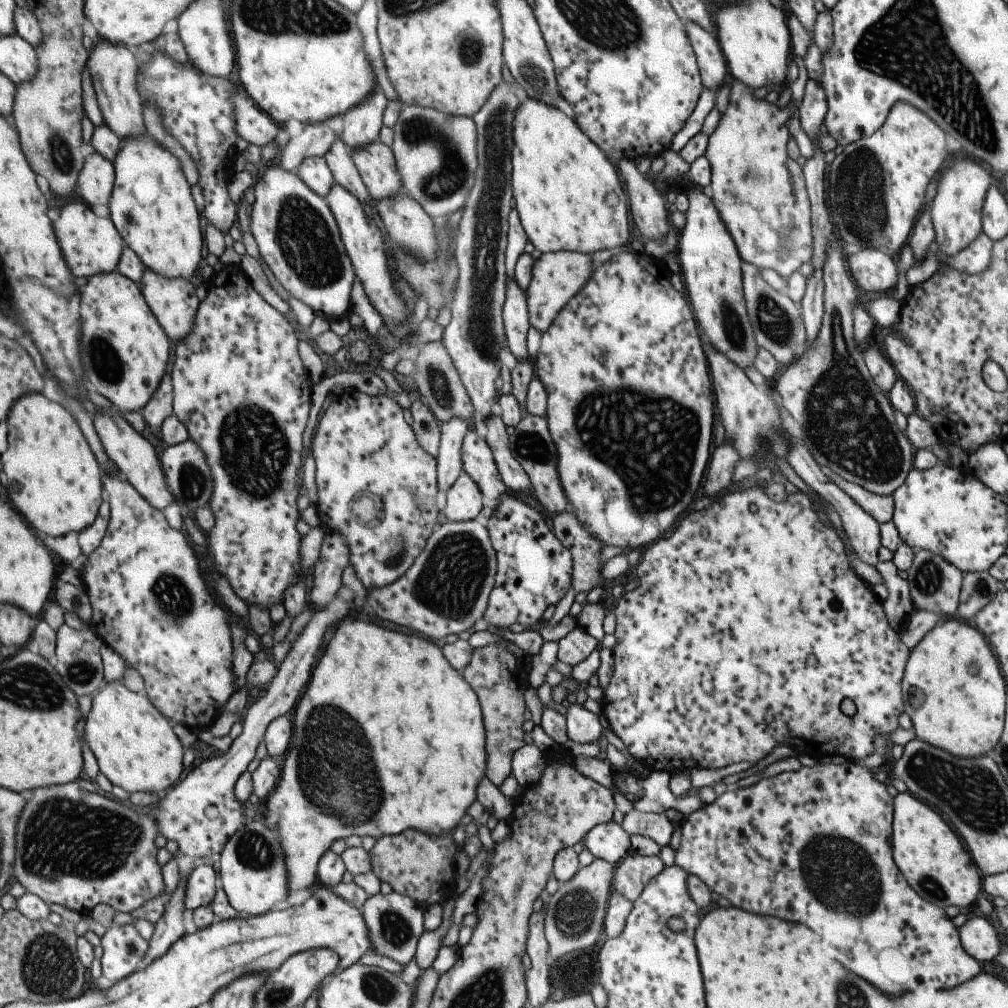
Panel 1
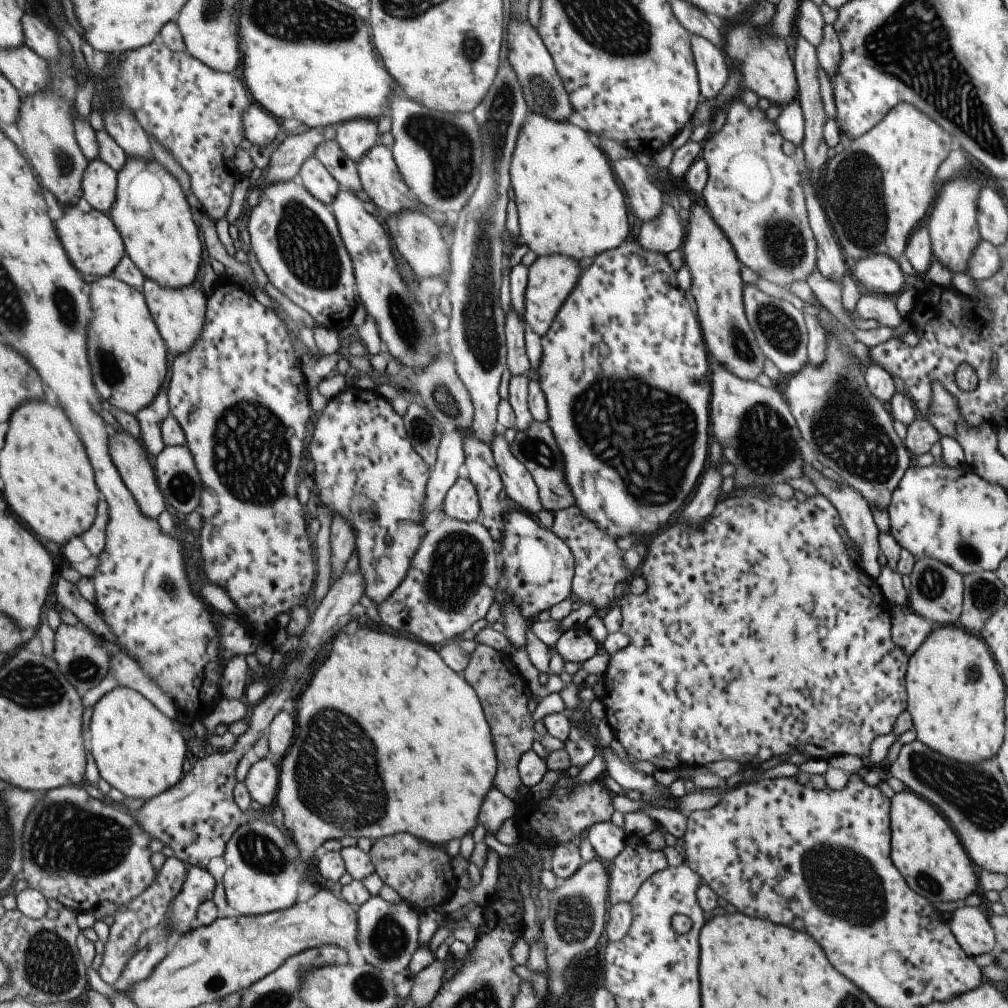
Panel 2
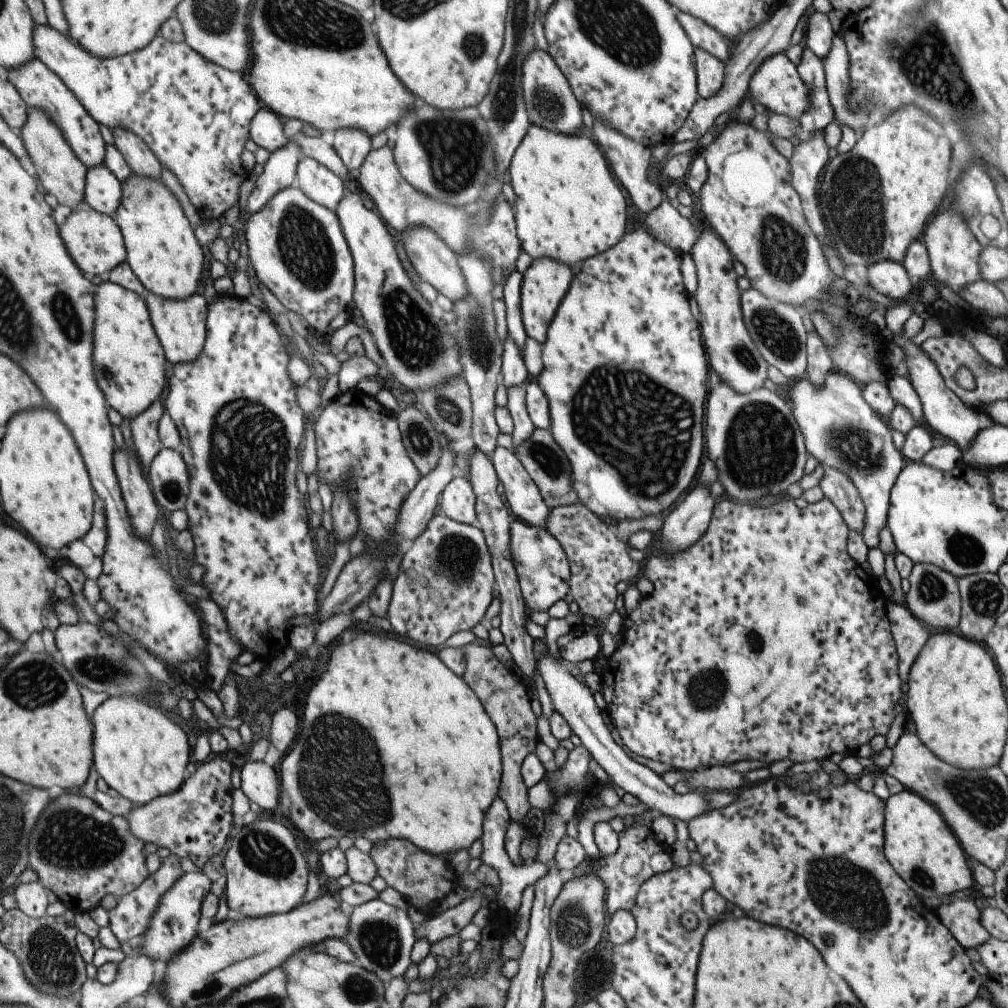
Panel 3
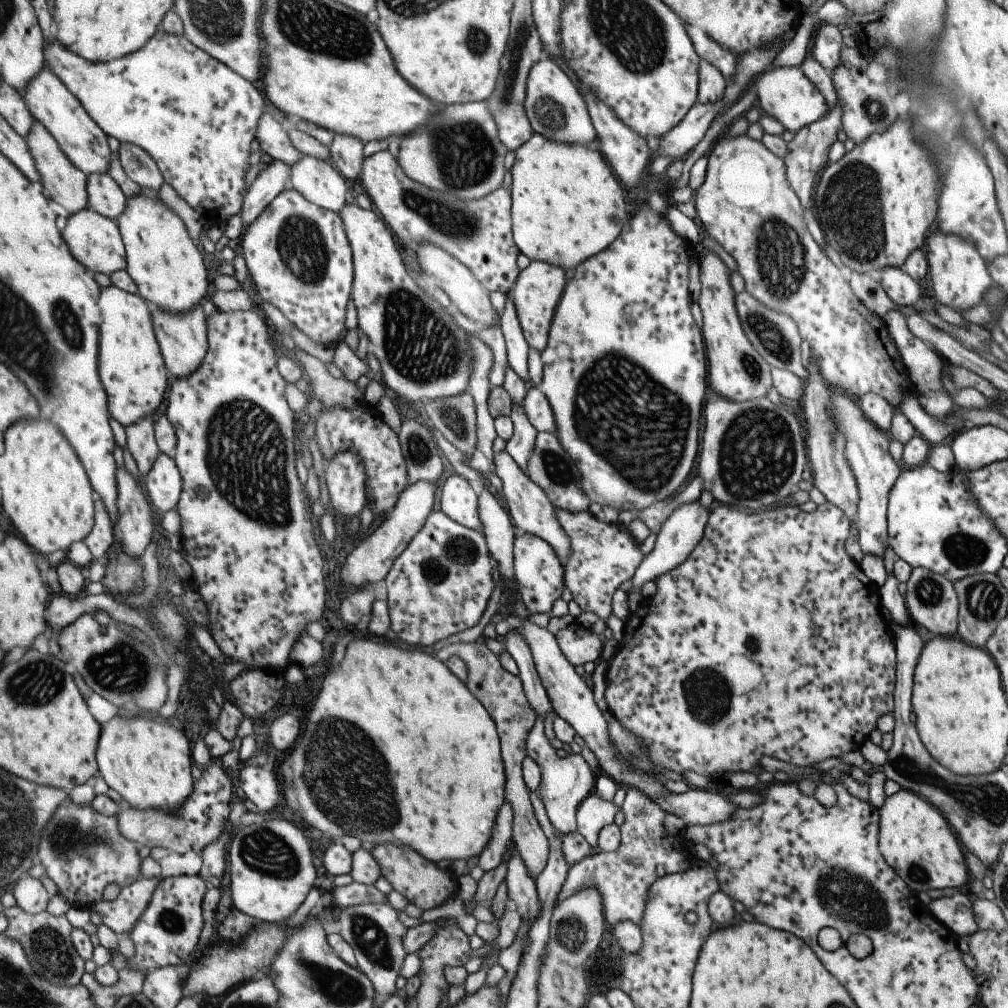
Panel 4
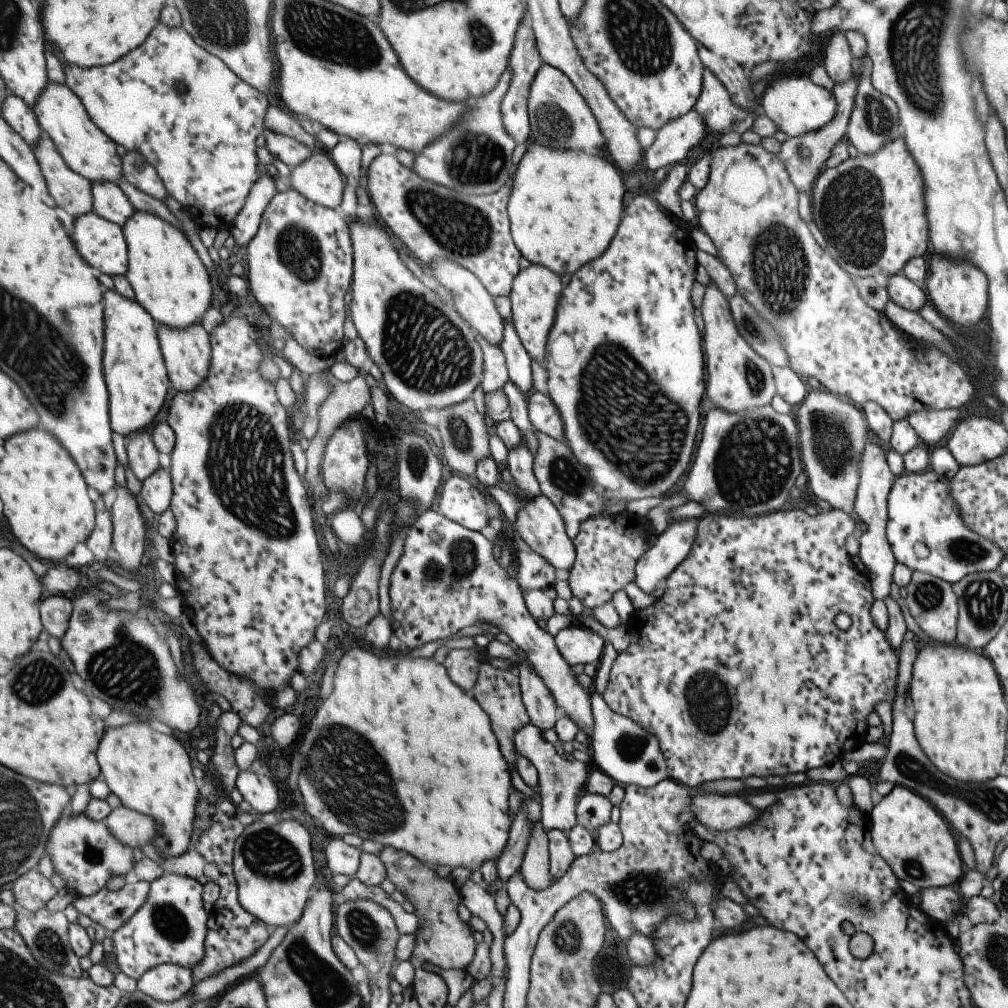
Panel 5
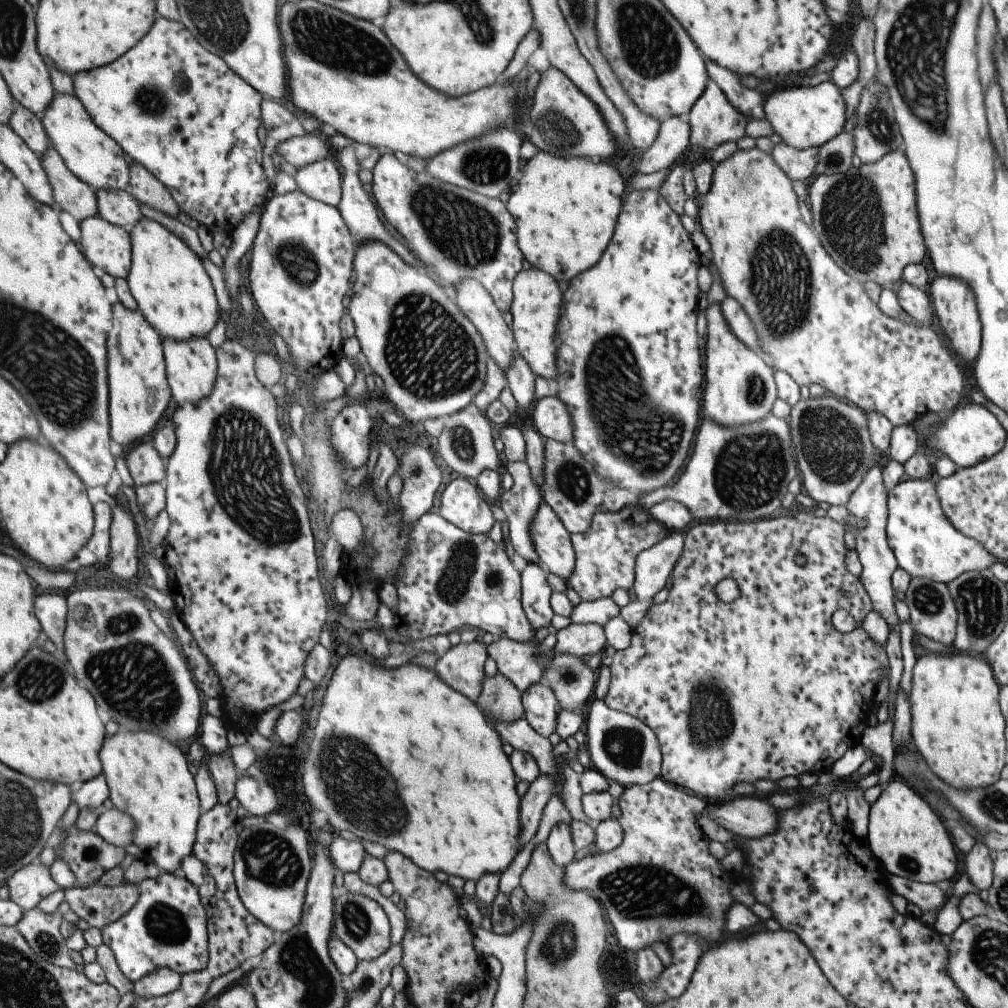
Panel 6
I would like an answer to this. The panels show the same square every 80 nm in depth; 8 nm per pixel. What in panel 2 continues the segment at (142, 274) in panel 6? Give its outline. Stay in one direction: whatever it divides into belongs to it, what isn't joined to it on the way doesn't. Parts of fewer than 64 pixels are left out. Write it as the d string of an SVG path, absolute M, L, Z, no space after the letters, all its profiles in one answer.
M128 156L125 166L117 172L117 200L109 214L113 216L113 222L119 227L124 237L128 255L135 264L139 265L147 279L152 278L163 286L174 289L192 285L199 274L199 266L203 260L203 244L201 244L199 228L191 212L191 204L187 200L186 192L179 179L157 159L145 157Z

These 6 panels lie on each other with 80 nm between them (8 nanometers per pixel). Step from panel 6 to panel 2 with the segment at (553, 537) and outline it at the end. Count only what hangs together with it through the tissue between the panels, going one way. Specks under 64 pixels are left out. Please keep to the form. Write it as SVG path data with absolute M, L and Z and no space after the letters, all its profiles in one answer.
M498 429L490 440L489 448L497 467L503 490L517 506L525 508L527 514L535 517L540 509L540 499L536 484L527 469L512 454L509 444L503 439L503 431Z

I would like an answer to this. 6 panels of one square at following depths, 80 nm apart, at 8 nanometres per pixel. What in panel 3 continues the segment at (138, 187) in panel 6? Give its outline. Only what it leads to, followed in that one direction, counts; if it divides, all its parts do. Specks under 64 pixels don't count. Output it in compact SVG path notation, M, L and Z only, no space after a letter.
M113 127L114 144L125 155L133 173L161 179L162 162L146 142L131 129Z

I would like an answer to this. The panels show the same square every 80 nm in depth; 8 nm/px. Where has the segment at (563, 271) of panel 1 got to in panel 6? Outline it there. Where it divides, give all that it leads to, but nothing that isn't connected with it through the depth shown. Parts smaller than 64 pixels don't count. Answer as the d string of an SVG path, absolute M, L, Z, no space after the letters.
M533 267L529 270L521 270L512 283L510 312L513 317L511 333L515 349L517 354L527 362L534 376L541 376L548 382L551 382L557 374L555 328L557 328L561 308L561 294L558 282L555 282L549 274Z

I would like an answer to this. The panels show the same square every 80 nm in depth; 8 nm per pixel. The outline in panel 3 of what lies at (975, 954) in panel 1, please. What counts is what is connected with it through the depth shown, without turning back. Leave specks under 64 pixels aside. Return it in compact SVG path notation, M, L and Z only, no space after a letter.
M955 900L950 904L941 904L935 912L941 924L964 949L975 949L990 938L990 934L981 926L980 910L973 901Z

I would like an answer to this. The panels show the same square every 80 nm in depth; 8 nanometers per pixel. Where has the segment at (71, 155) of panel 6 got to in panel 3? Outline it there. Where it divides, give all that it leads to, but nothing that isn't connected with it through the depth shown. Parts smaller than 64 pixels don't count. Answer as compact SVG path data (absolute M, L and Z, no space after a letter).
M37 57L35 61L27 61L24 65L21 65L20 69L9 69L7 72L3 68L2 73L17 87L29 109L42 108L61 127L64 135L68 138L69 144L89 168L104 164L108 144L101 136L96 118L89 114L80 98L73 94L73 91L58 74L55 74L54 70L51 70Z

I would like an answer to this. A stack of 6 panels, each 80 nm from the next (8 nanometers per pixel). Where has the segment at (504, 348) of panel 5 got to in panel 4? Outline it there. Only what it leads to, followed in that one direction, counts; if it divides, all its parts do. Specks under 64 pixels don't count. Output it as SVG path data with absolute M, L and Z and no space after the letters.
M506 296L503 312L500 313L500 329L506 346L506 362L512 371L524 381L528 378L528 344L523 336L514 307L514 302Z

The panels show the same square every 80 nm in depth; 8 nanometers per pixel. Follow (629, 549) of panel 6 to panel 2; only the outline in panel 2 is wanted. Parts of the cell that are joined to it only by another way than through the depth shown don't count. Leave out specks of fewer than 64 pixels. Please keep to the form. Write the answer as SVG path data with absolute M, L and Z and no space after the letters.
M573 504L567 508L552 513L552 522L549 529L565 546L569 547L574 560L574 573L570 582L570 592L581 598L579 604L591 602L594 612L598 608L605 608L614 598L615 584L631 574L631 570L623 568L621 564L622 550L615 545L615 539L605 531L599 530L592 522L585 518Z

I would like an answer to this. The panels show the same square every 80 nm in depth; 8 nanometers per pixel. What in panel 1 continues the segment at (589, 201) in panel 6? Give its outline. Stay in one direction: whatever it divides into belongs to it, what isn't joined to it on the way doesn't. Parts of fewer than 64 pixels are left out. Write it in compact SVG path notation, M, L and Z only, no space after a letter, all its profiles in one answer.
M526 97L514 108L512 118L512 149L510 154L510 185L512 202L520 224L527 236L527 242L541 253L555 251L583 252L591 254L595 250L615 250L629 238L628 202L621 190L621 178L615 174L611 162L603 152L589 142L568 118L553 105Z

